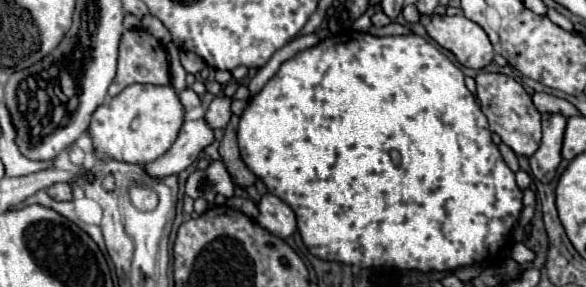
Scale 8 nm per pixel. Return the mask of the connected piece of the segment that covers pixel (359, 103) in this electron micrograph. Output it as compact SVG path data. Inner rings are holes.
M354 33L346 43L330 45L322 41L316 47L284 61L264 89L248 101L238 125L238 145L248 169L264 181L270 193L294 209L298 231L308 251L324 261L338 261L358 267L400 267L420 271L454 271L456 267L468 263L498 261L512 225L522 211L522 191L518 189L514 173L504 163L498 147L492 143L488 121L474 95L464 85L464 73L444 53L418 35L374 37L370 33Z

